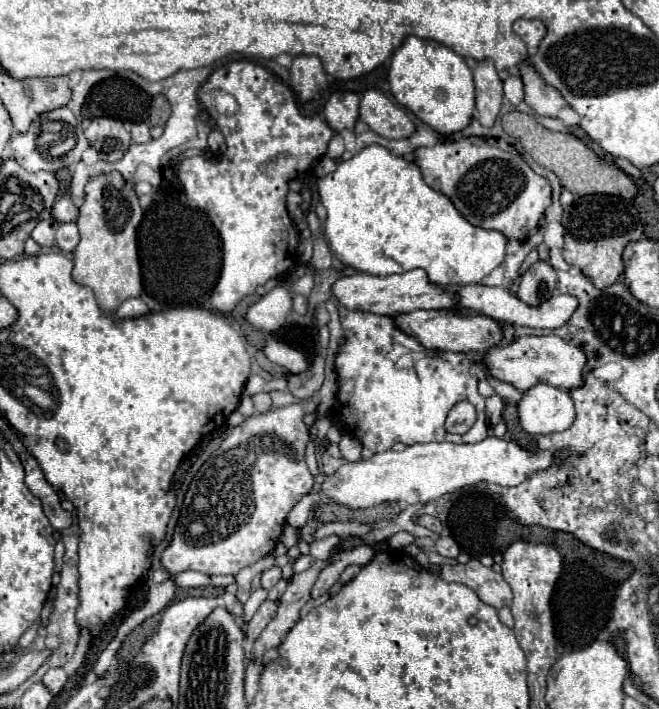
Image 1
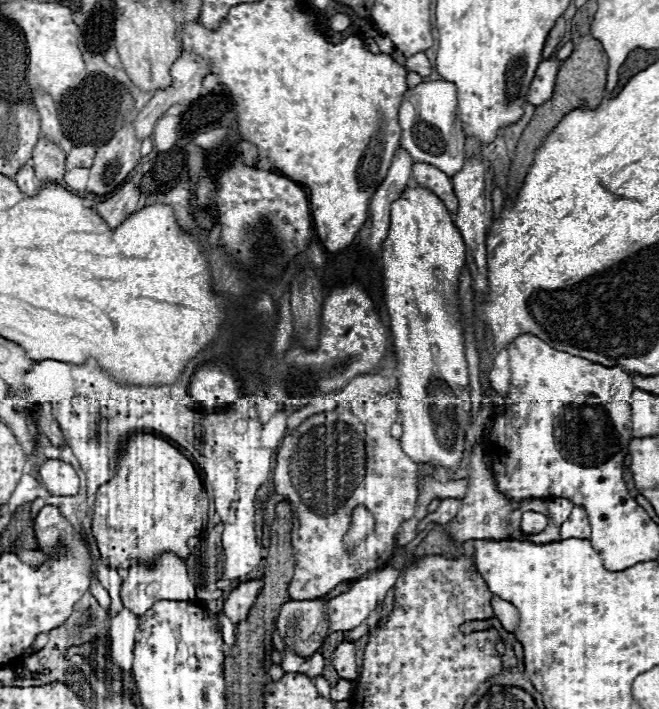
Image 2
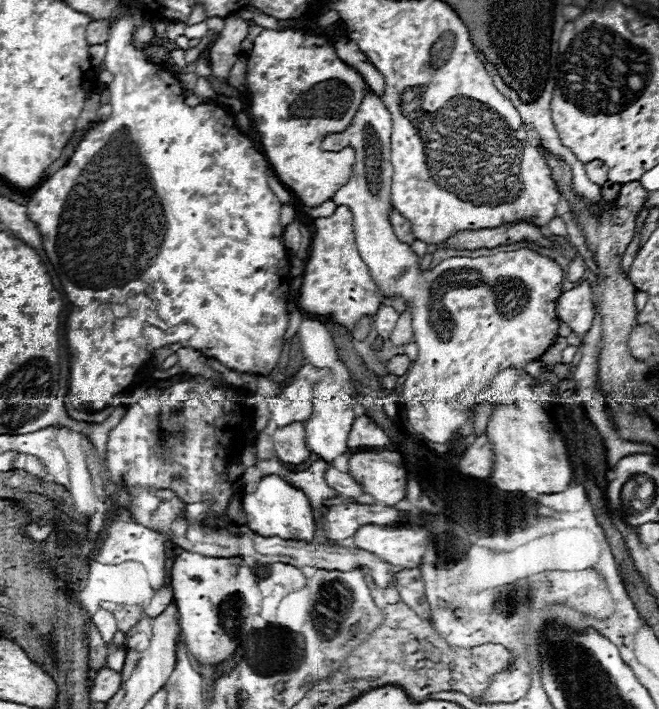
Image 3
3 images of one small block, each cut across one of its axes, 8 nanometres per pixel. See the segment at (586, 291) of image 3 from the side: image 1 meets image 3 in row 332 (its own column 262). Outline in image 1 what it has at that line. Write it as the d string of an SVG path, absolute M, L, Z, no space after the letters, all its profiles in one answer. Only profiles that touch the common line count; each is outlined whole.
M272 566L270 570L266 570L266 572L262 574L262 586L264 586L266 590L270 590L280 578L282 578L282 570L280 570L278 566Z

